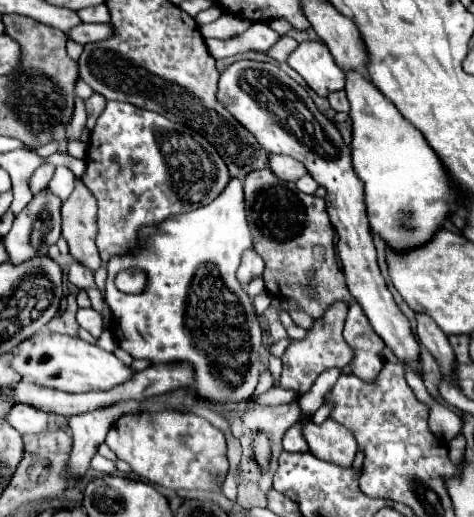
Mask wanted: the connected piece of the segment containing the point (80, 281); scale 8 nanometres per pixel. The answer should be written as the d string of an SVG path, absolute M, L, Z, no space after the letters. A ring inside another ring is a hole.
M73 262L69 266L69 282L73 282L77 288L97 288L95 280L93 280L93 272L85 266L81 266L79 262Z

